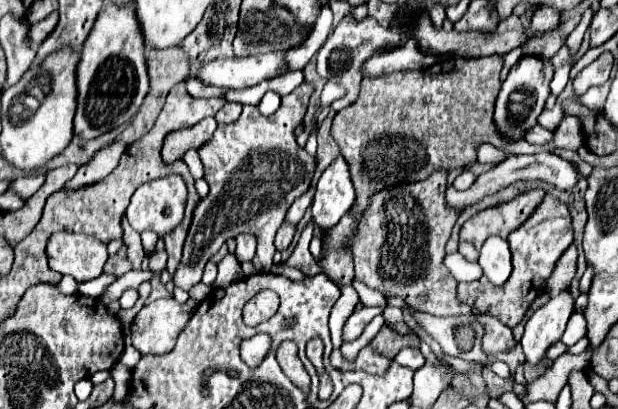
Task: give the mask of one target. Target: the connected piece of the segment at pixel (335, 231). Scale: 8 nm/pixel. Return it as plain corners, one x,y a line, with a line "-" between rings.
502,56
490,58
448,58
436,62
426,70
406,70
396,74
382,74
380,78
364,78
356,104
336,114
332,136
350,164
352,182
356,188
356,202
350,212
330,230
324,244
324,260
320,266
326,274
342,284
352,284
354,268
352,254
346,248
348,238
356,230
356,214
368,208
368,198
388,186
410,184
426,180
432,172
448,168
464,168
476,162
476,148
484,142
500,148
506,154
534,154
540,150
578,150
584,144
580,120
564,116
554,130
552,142
532,146
526,140
504,142
496,134
492,122
494,102
500,92

